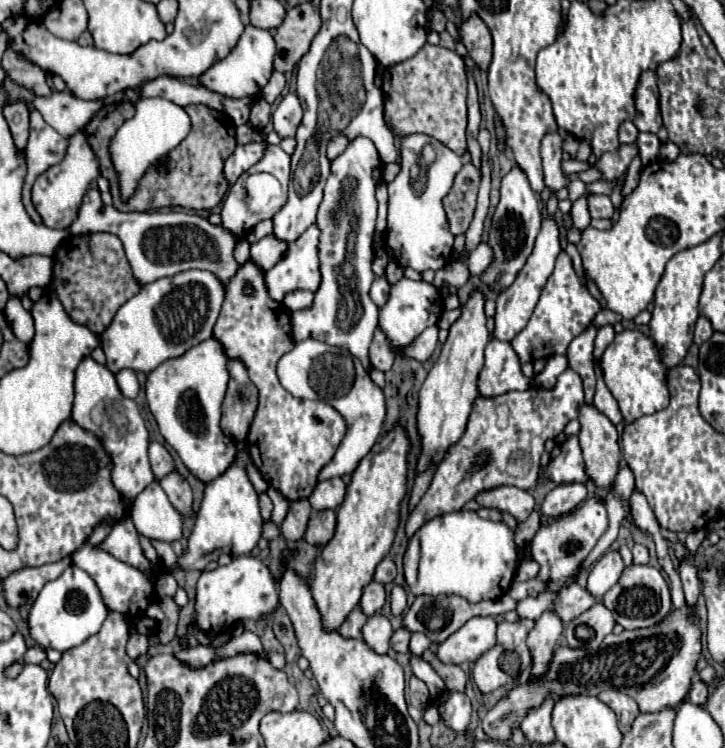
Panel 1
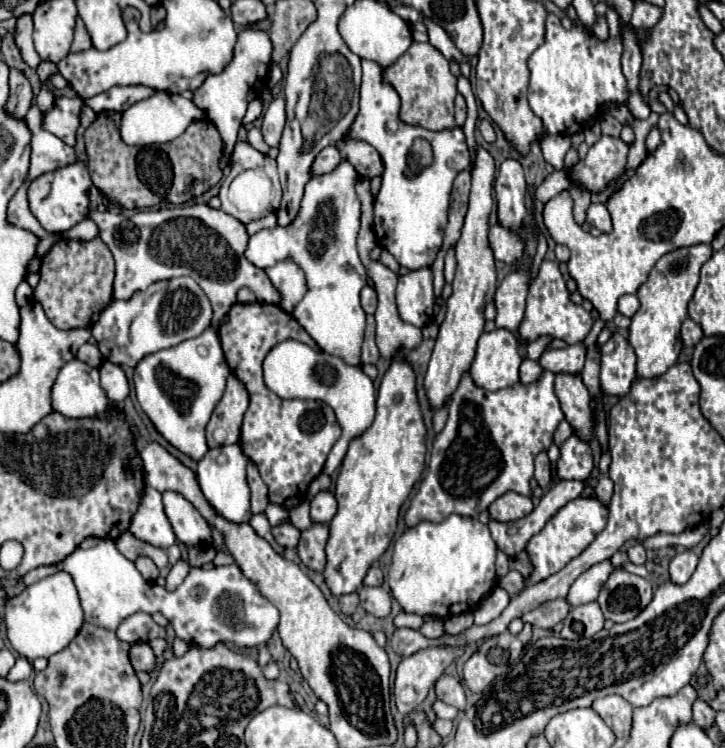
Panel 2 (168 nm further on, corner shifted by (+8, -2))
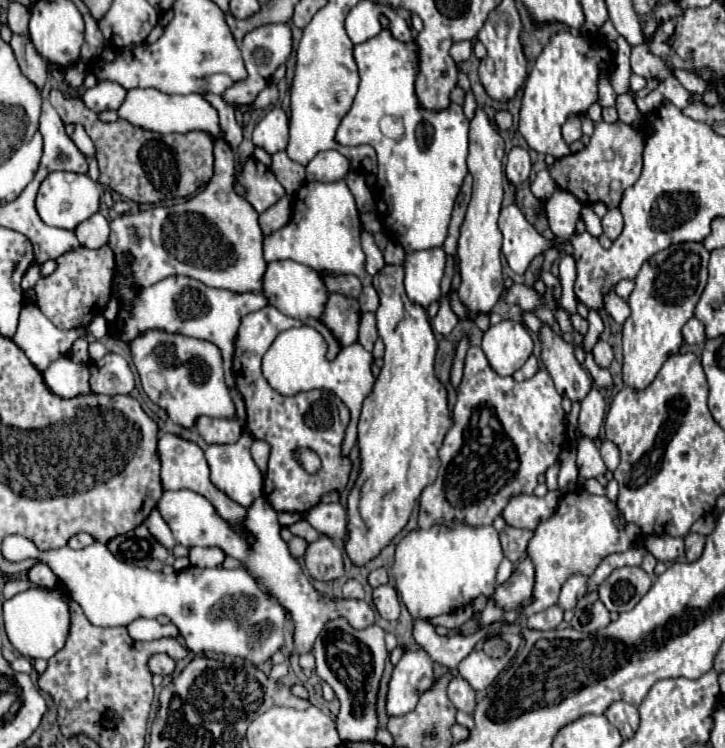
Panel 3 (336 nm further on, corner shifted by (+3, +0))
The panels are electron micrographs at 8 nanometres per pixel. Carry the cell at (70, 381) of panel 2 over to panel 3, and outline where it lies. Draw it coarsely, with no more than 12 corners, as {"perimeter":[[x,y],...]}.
{"perimeter":[[61,357],[43,373],[61,399],[91,395],[85,363]]}

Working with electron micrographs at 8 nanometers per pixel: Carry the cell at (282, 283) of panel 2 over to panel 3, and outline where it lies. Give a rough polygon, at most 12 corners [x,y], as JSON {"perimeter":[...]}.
{"perimeter":[[273,261],[263,277],[269,305],[319,317],[327,287],[315,269]]}

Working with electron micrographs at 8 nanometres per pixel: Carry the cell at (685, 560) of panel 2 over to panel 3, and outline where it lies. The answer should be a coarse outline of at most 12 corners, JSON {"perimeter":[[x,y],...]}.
{"perimeter":[[697,533],[685,537],[685,557],[697,561],[705,547],[705,537]]}

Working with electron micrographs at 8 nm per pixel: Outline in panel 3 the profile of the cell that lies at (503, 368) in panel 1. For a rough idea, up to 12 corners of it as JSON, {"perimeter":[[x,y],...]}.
{"perimeter":[[521,323],[485,331],[491,369],[509,377],[527,361],[533,341]]}

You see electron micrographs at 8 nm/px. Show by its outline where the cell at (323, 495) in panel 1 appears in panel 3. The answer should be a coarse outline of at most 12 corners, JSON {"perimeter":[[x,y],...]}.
{"perimeter":[[317,503],[305,519],[333,539],[345,537],[341,503]]}

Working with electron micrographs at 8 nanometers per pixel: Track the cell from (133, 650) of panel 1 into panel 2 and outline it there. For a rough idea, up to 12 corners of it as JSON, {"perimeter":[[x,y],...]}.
{"perimeter":[[134,643],[130,661],[136,671],[152,671],[156,655],[146,643]]}

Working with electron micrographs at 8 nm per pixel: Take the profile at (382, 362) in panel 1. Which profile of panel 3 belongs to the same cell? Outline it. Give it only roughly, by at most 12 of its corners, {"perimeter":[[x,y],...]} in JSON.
{"perimeter":[[363,313],[359,343],[371,353],[377,333],[375,313]]}

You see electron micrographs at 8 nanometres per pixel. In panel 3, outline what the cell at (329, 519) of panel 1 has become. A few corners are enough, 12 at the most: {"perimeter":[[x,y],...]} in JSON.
{"perimeter":[[319,535],[305,551],[317,581],[343,575],[343,549]]}

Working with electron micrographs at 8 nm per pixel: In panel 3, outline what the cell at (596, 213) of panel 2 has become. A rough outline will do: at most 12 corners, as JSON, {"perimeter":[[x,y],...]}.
{"perimeter":[[617,207],[601,219],[603,233],[611,241],[623,229],[623,217]]}

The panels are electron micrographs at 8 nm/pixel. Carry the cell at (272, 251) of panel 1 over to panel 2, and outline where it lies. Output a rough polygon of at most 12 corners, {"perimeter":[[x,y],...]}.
{"perimeter":[[358,173],[312,177],[288,227],[246,249],[290,257],[308,293],[292,315],[322,351],[360,363],[366,269]]}

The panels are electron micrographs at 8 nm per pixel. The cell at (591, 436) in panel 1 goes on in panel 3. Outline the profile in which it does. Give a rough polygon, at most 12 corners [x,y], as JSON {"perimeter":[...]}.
{"perimeter":[[541,329],[543,363],[557,393],[581,403],[593,381],[573,345]]}

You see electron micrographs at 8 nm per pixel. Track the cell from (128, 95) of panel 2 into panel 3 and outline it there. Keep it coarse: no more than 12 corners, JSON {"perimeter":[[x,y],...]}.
{"perimeter":[[101,81],[81,99],[101,113],[119,109],[127,91],[119,83]]}

